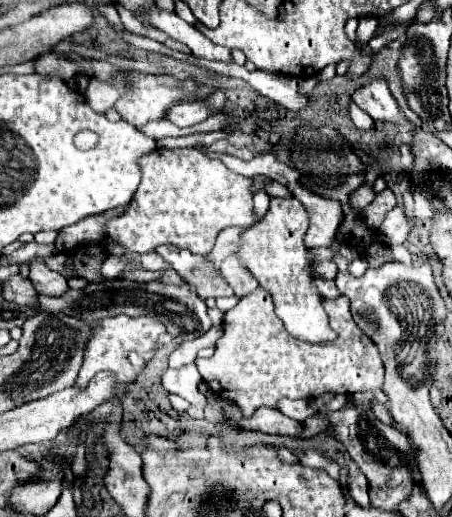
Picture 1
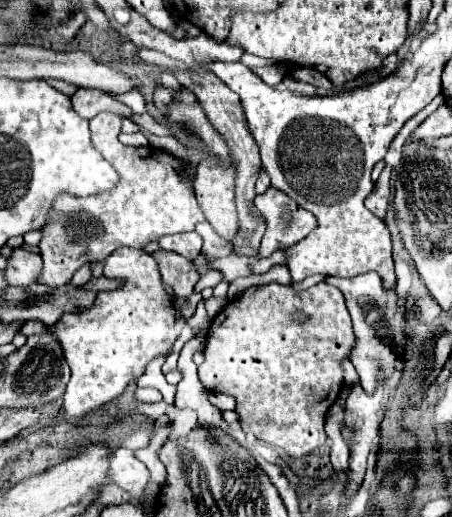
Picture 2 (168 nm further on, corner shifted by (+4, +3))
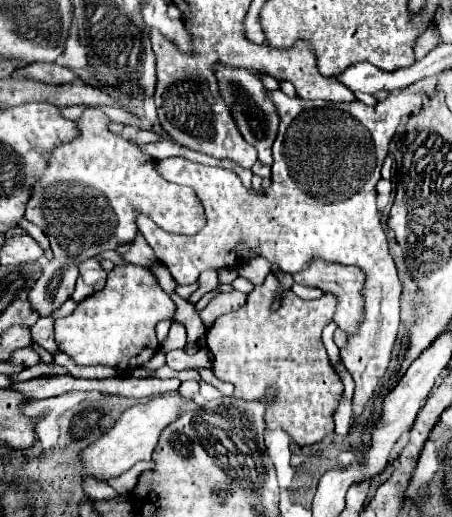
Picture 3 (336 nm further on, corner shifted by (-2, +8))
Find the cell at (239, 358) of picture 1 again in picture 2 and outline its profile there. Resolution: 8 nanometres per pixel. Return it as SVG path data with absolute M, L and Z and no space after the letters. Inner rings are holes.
M320 282L304 292L296 292L282 284L264 284L248 288L240 298L232 300L214 320L204 346L204 362L198 366L200 382L210 392L224 392L236 398L234 412L240 416L240 426L268 444L282 448L290 456L304 456L326 442L324 416L334 404L342 388L344 376L340 360L354 346L354 332L344 296L338 288ZM304 312L306 322L300 322Z

